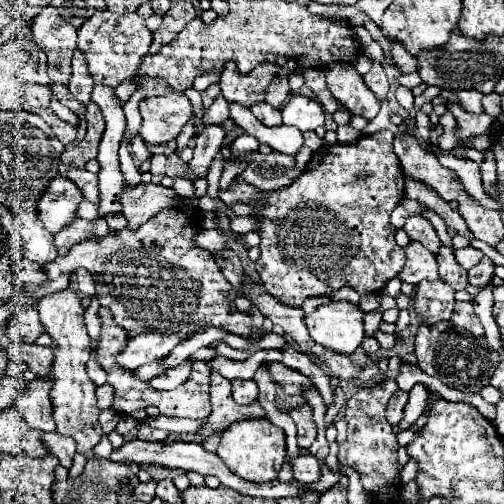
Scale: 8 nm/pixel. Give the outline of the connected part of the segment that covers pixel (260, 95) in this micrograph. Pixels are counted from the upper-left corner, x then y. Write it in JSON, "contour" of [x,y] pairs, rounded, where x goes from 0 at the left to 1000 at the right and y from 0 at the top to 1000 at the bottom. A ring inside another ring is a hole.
{"contour":[[[456,117],[456,125],[444,129],[444,141],[437,145],[437,177],[448,200],[476,204],[484,212],[496,212],[504,204],[524,200],[528,169],[544,157],[548,129],[520,129],[520,137],[504,137],[496,149],[480,149],[468,133],[468,125]]]}

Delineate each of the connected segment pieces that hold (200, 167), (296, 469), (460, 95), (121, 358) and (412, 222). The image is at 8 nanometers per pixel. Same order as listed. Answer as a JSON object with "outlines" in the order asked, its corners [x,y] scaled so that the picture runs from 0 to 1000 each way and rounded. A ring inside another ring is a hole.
{"outlines":[[[[409,252],[397,268],[389,268],[385,312],[373,323],[381,343],[389,343],[393,351],[409,351],[413,347],[413,331],[417,331],[425,308],[437,300],[444,268],[448,264],[444,264],[440,252]]],[[[595,903],[587,911],[575,911],[583,950],[595,958],[619,958],[635,946],[635,915],[619,903]]],[[[933,177],[933,181],[909,181],[905,185],[905,204],[921,216],[921,220],[937,220],[937,224],[960,224],[956,216],[956,185]]],[[[282,661],[274,669],[262,669],[246,696],[234,704],[234,720],[250,736],[266,736],[270,728],[302,716],[317,716],[329,708],[353,681],[365,673],[349,665],[321,665],[321,661]]],[[[821,427],[821,431],[810,431],[806,446],[802,446],[802,458],[810,462],[810,470],[817,478],[829,478],[837,482],[849,498],[857,498],[861,506],[869,506],[869,490],[873,490],[873,474],[861,458],[861,450],[853,446],[849,435],[833,431],[833,427]]]]}

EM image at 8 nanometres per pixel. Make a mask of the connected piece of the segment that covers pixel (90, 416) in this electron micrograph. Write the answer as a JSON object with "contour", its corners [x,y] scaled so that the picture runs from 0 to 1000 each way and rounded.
{"contour":[[[143,569],[91,585],[75,597],[79,637],[91,649],[91,661],[103,669],[107,692],[107,716],[99,728],[103,744],[103,768],[99,768],[99,796],[111,835],[111,859],[139,863],[151,883],[155,899],[163,899],[171,911],[187,911],[187,887],[202,871],[202,847],[194,839],[198,812],[190,804],[190,768],[171,744],[171,720],[179,712],[183,677],[171,661],[167,645],[167,617],[159,609],[159,589]]]}

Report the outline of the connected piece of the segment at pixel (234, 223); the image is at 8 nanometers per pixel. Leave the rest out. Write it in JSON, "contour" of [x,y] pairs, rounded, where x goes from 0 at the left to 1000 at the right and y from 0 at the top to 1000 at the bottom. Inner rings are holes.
{"contour":[[[464,431],[464,435],[456,435],[456,458],[468,462],[468,466],[508,458],[512,446],[516,446],[516,438],[504,435],[504,431]]]}

